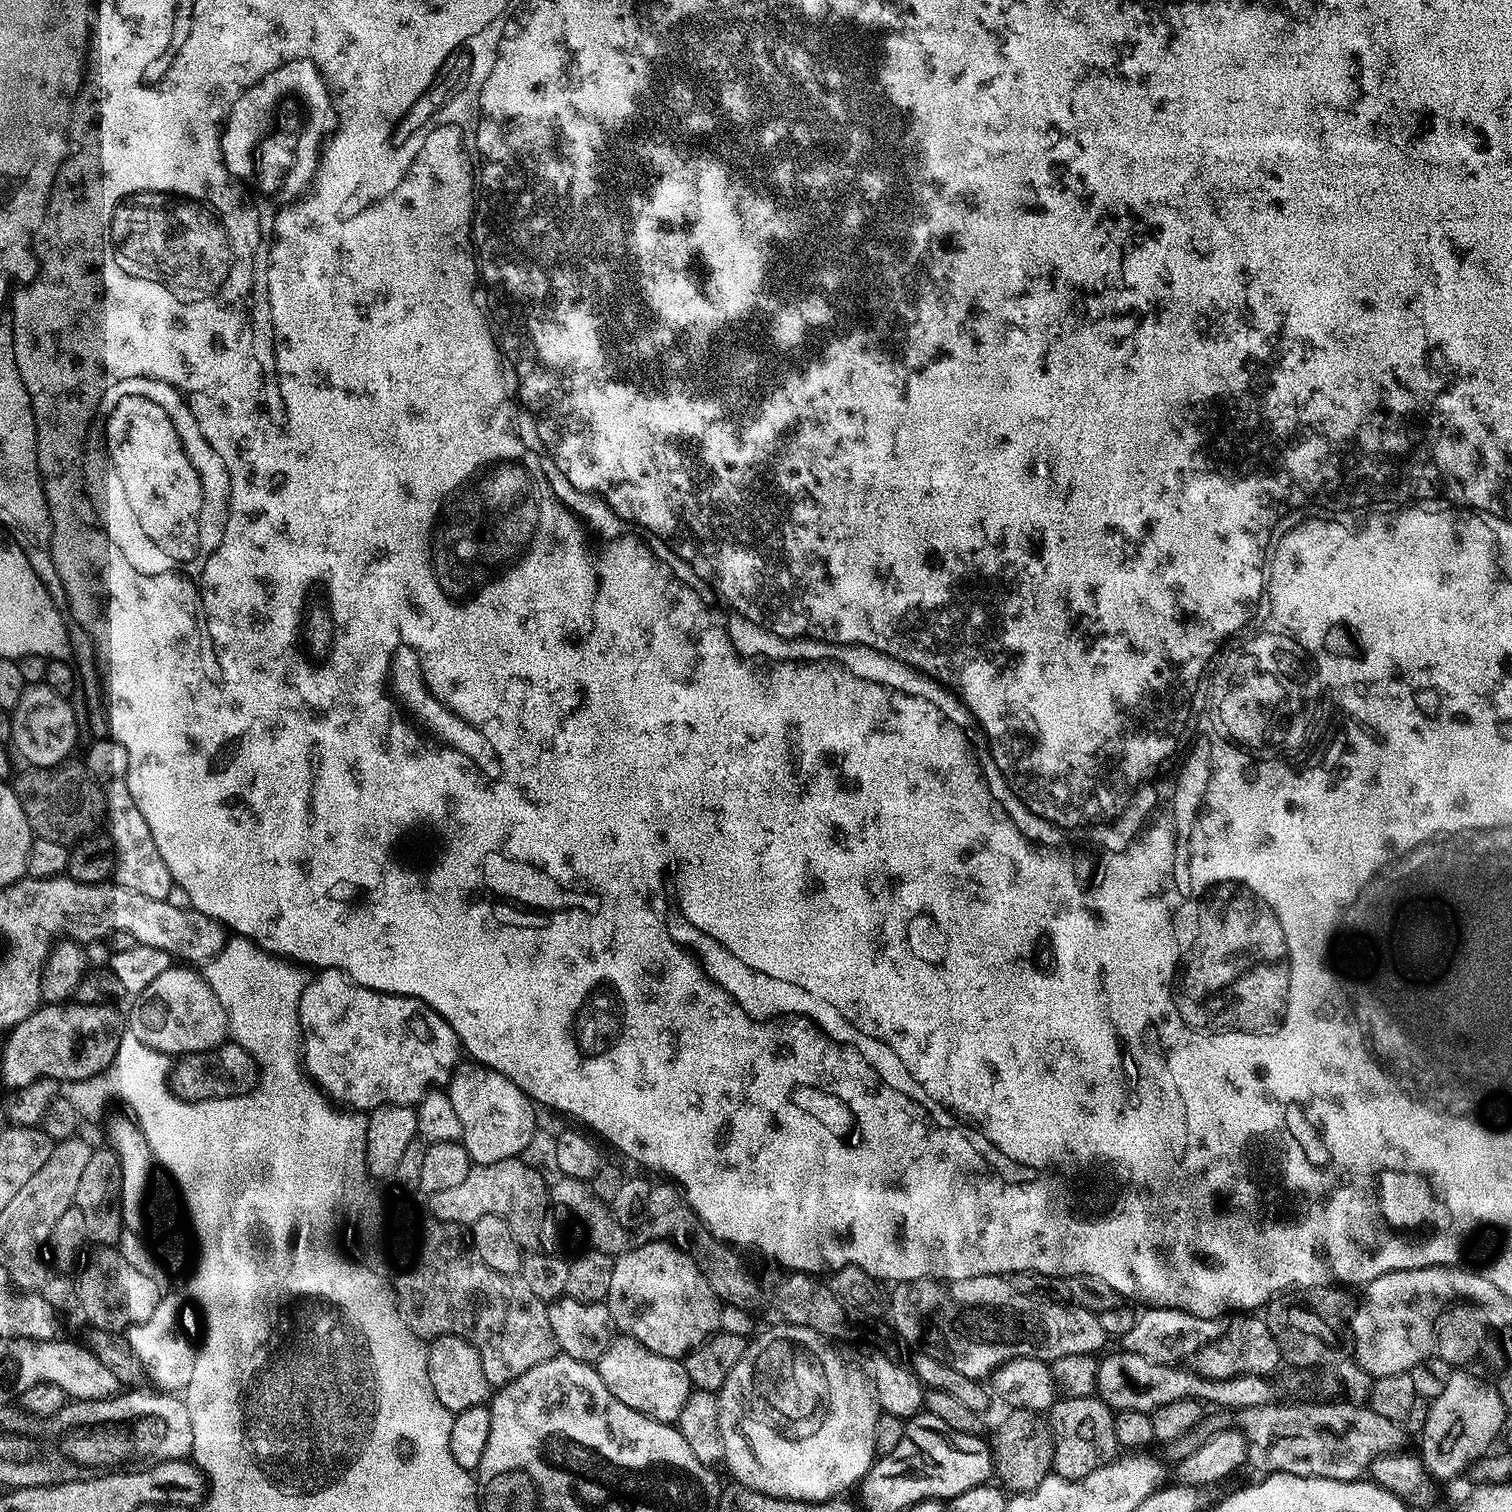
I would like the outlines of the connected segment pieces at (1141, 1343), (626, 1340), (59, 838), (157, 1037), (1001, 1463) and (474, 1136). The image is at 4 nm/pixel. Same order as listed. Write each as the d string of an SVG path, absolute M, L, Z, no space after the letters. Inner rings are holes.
M1148 1306L1137 1315L1130 1334L1122 1338L1122 1348L1125 1352L1142 1354L1154 1362L1179 1365L1187 1358L1195 1357L1196 1353L1203 1350L1207 1344L1214 1342L1228 1328L1227 1319L1210 1316L1195 1316L1184 1312L1180 1308L1158 1308Z
M627 1334L617 1335L606 1354L595 1361L594 1367L600 1373L602 1382L606 1382L606 1390L610 1390L618 1402L626 1402L626 1406L663 1424L675 1425L679 1421L694 1390L690 1374L686 1374L684 1369L683 1359L654 1354L654 1350L646 1350L642 1342Z
M72 763L55 764L53 768L34 768L28 766L25 767L25 772L20 777L17 775L14 780L16 797L18 802L22 802L22 810L30 822L33 833L42 838L50 838L50 842L62 842L69 846L75 845L77 842L93 835L99 829L96 827L99 824L101 827L106 820L104 791L101 790L100 785L97 784L91 772L88 771L83 763Z
M169 966L146 986L146 990L135 993L132 1009L128 1012L127 1031L140 1042L146 1042L148 1046L164 1053L169 1058L179 1058L186 1052L201 1052L217 1048L229 1039L228 1016L229 1009L222 1002L218 1002L218 994L210 990L210 986L204 980L199 971L192 966Z
M1012 1408L1009 1416L996 1432L996 1444L991 1445L994 1468L1005 1480L1003 1483L1016 1492L1029 1492L1038 1486L1052 1472L1054 1462L1054 1438L1051 1423L1041 1413L1025 1408Z
M461 1062L452 1072L446 1091L462 1122L463 1146L473 1164L489 1164L520 1158L538 1129L537 1105L510 1078L484 1064ZM468 1063L468 1064L467 1064Z

